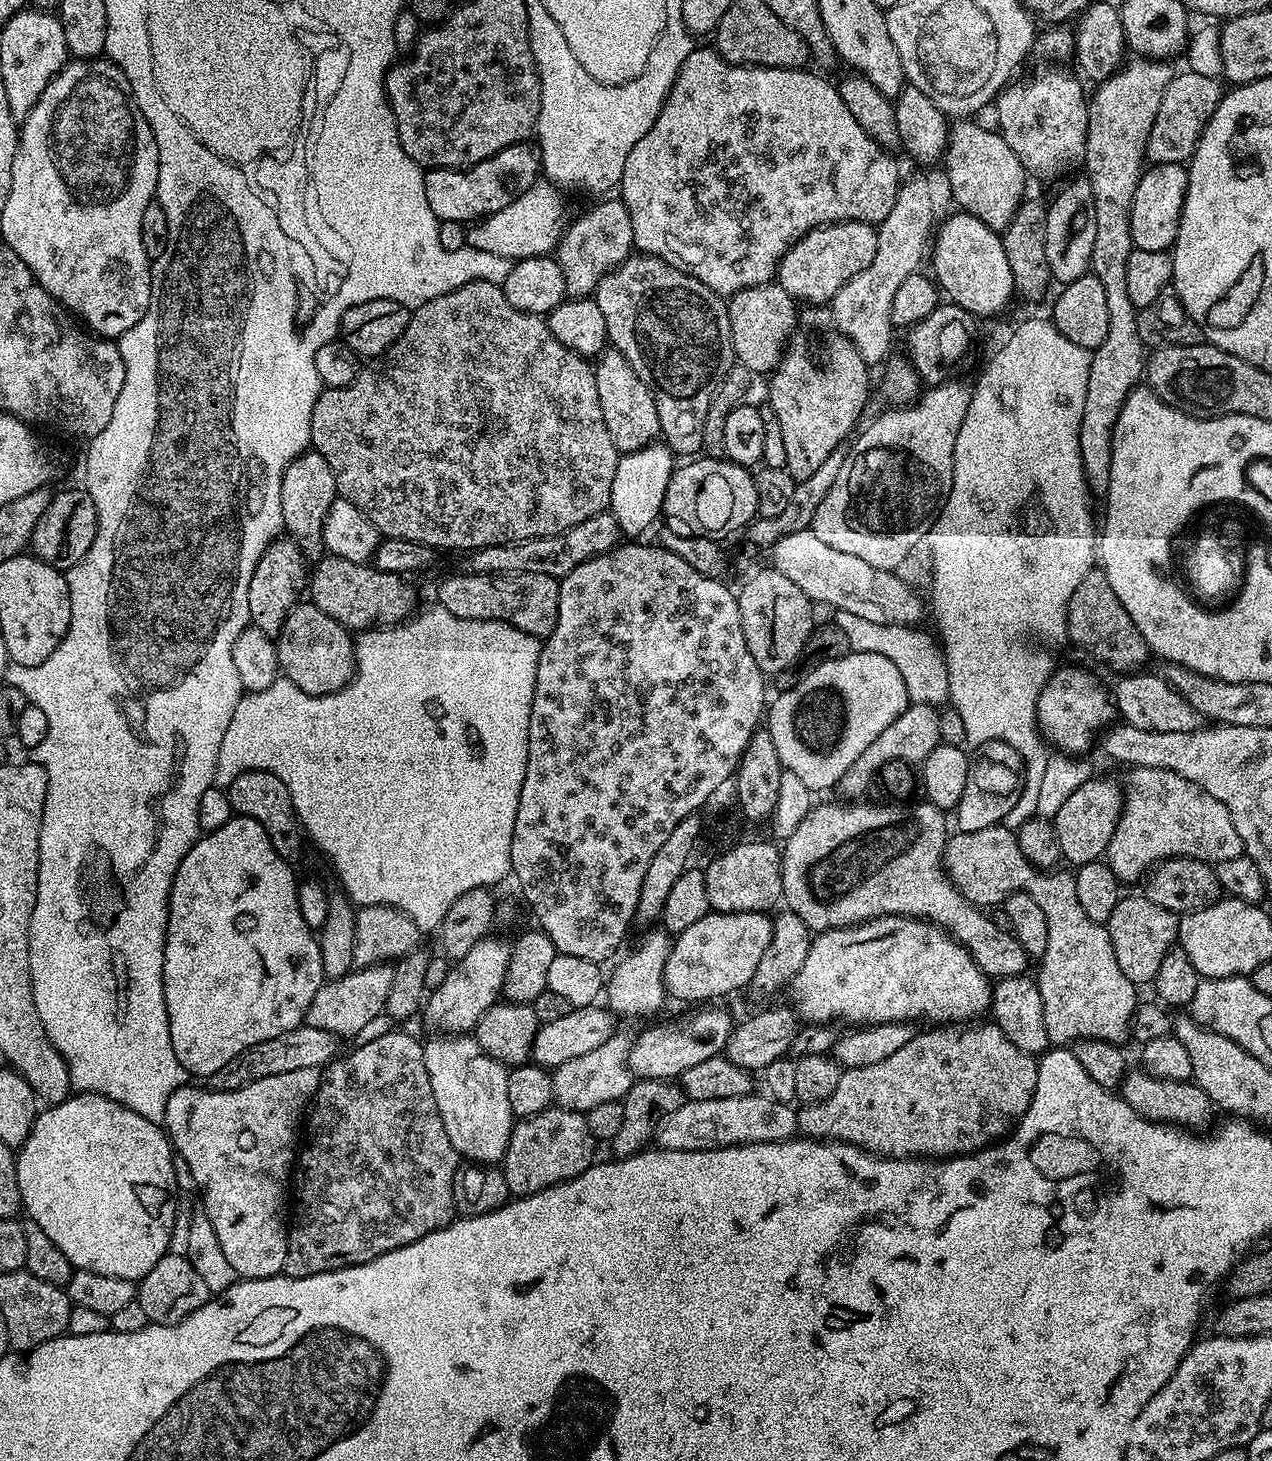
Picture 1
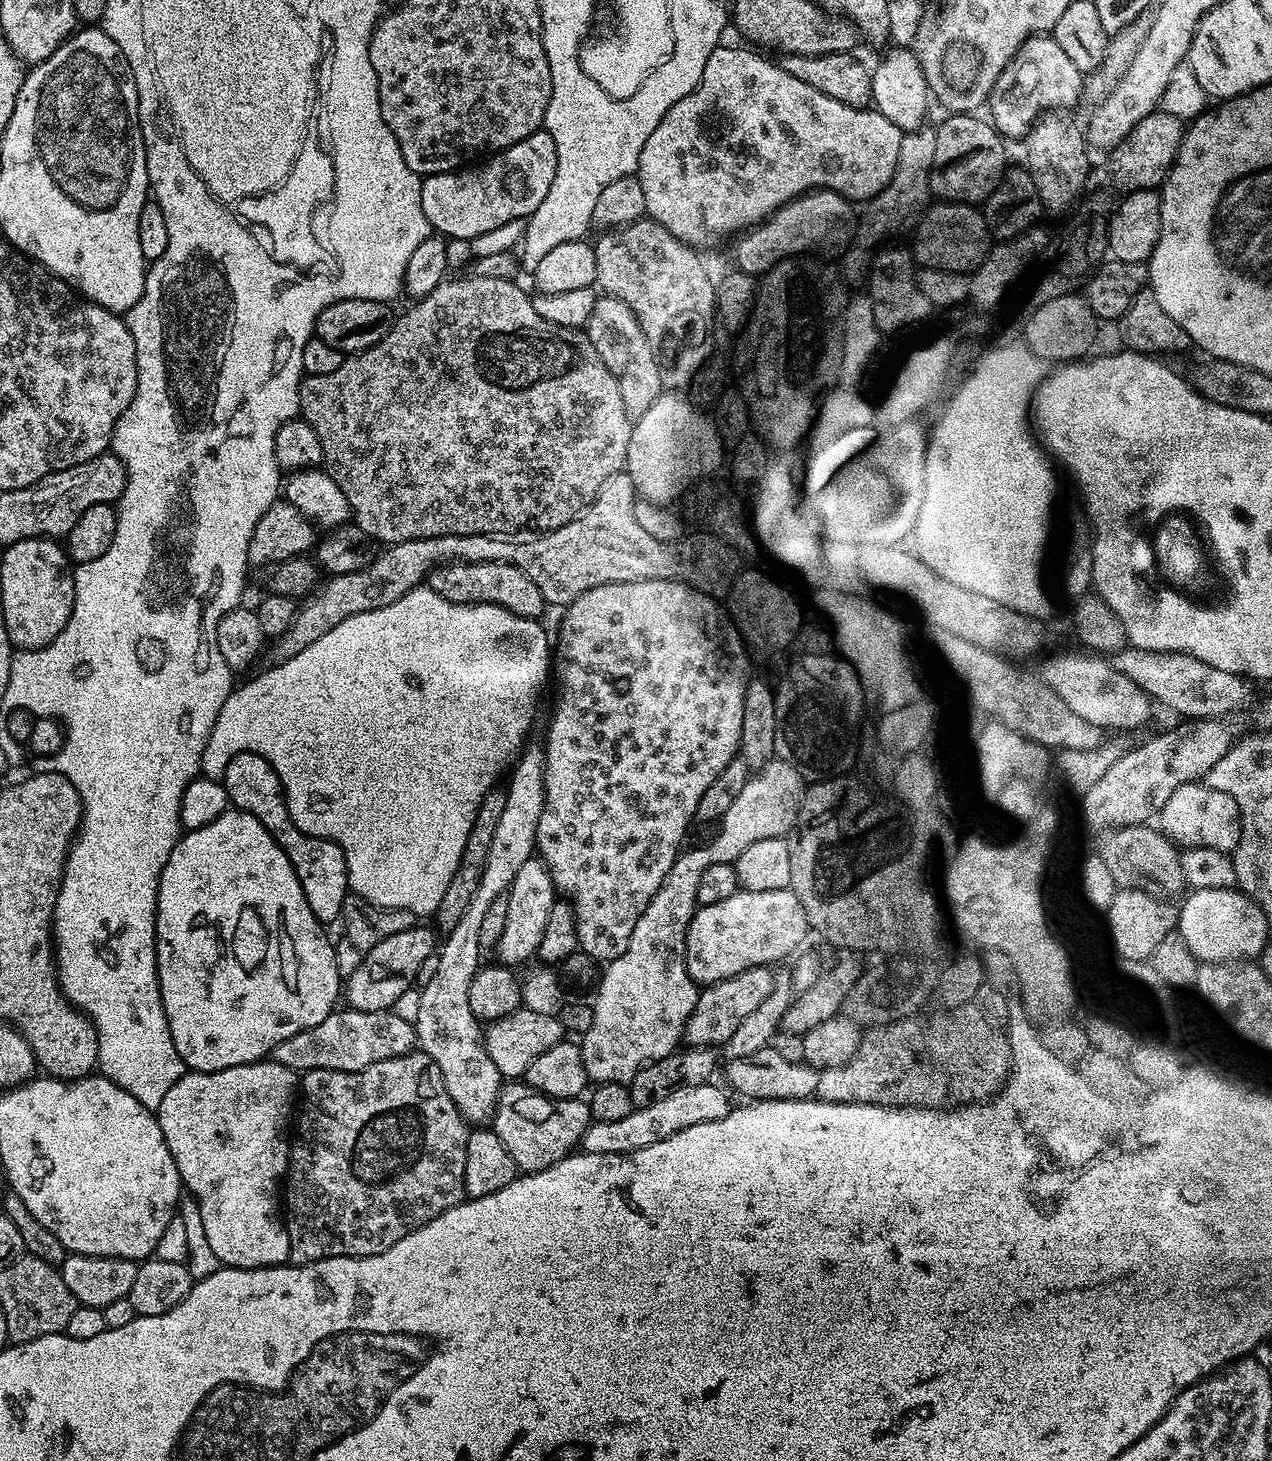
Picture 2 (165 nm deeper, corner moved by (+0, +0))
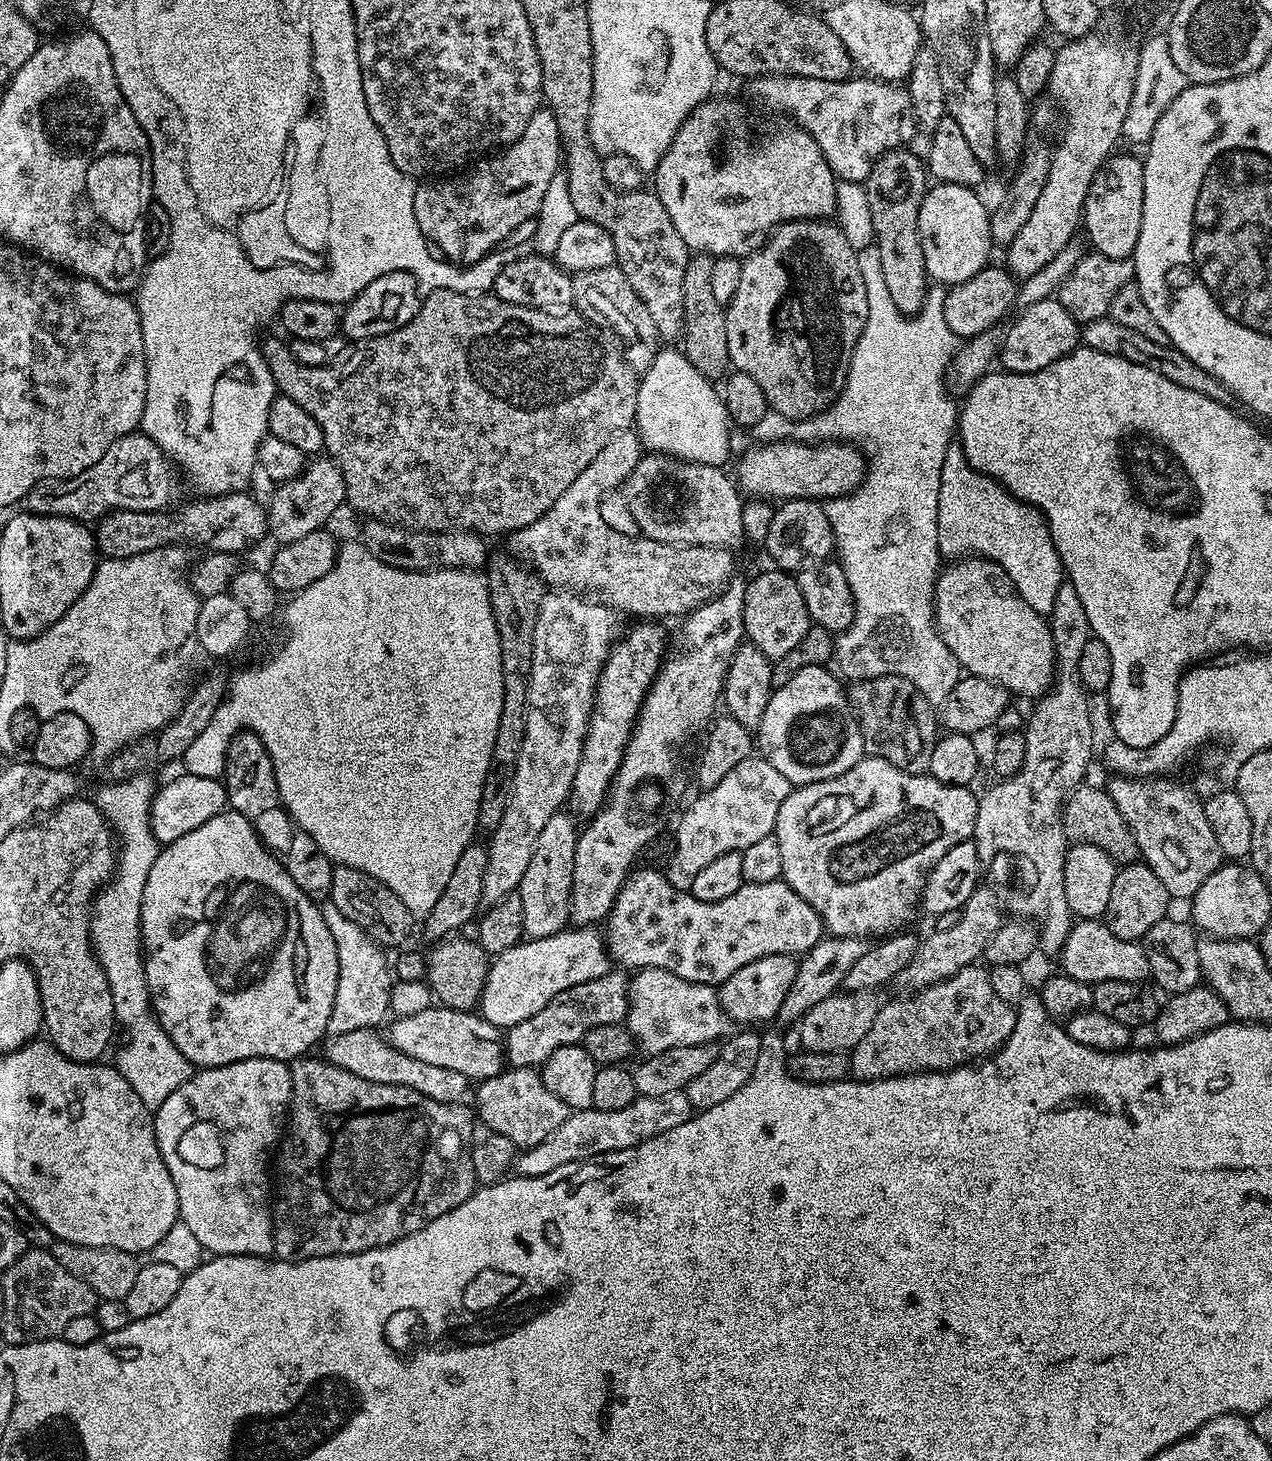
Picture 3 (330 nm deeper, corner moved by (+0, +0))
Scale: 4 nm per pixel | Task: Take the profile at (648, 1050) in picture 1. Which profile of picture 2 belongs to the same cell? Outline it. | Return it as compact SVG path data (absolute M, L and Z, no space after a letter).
M767 967L751 968L734 978L728 978L717 984L709 984L696 997L696 1009L684 1024L683 1039L693 1049L716 1050L719 1049L743 1020L754 1014L759 1003L772 992L773 973Z

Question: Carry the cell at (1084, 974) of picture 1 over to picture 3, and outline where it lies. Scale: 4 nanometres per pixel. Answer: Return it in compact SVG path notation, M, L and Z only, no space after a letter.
M1070 583L1058 586L1058 594L1054 597L1054 606L1050 613L1050 627L1054 654L1056 655L1056 674L1051 688L1035 701L1036 709L1032 716L1027 717L1026 727L1023 729L1026 738L1026 760L1020 765L1017 772L1011 773L1001 784L996 784L976 802L976 818L1000 818L1002 820L1002 840L1024 840L1018 844L1020 856L1032 858L1034 874L1024 876L1024 894L1020 896L1015 890L1008 892L1006 904L1013 908L1013 913L1026 914L1027 919L1036 925L1039 934L1039 947L1052 954L1059 953L1060 947L1066 942L1074 923L1070 906L1066 902L1066 882L1064 881L1064 867L1066 854L1070 847L1068 835L1064 832L1064 818L1062 809L1069 792L1080 787L1084 776L1088 772L1088 763L1092 760L1092 712L1088 709L1089 693L1080 682L1078 674L1078 658L1082 658L1082 650L1088 640L1093 639L1092 627L1086 618L1086 610L1082 607L1082 598L1078 598L1078 590Z

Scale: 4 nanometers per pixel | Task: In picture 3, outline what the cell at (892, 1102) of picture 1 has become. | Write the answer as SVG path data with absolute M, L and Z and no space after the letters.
M980 966L958 970L950 978L915 994L904 994L901 1000L881 1003L870 1031L850 1053L850 1072L857 1080L885 1080L891 1076L914 1072L949 1072L965 1064L979 1062L998 1051L1010 1038L1016 1025L1017 1009L1002 1002L990 986L987 971Z

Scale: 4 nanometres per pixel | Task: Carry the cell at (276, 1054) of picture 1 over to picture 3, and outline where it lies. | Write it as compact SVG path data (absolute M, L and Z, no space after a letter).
M363 1028L362 1030L350 1030L350 1034L332 1036L323 1045L323 1048L325 1047L324 1052L322 1052L323 1059L342 1070L350 1070L350 1074L358 1074L358 1078L362 1078L366 1082L378 1082L386 1086L406 1086L410 1090L418 1090L418 1094L434 1098L434 1102L458 1104L465 1099L464 1095L467 1094L468 1088L470 1092L470 1082L465 1076L458 1074L458 1070L446 1070L442 1066L430 1066L430 1062L418 1062L418 1058L410 1058L410 1054L402 1054L402 1050L398 1050L388 1043L387 1039L381 1033L379 1036L378 1033L379 1031Z

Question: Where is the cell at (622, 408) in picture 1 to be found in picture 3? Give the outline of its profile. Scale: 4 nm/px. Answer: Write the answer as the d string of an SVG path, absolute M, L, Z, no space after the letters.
M619 266L575 273L572 276L572 298L575 311L599 322L620 341L626 362L630 362L637 374L643 374L651 366L662 341L654 326L654 318L650 318L650 310L646 310L646 302L638 298L634 286L630 286Z

